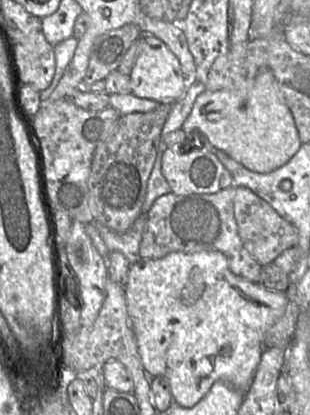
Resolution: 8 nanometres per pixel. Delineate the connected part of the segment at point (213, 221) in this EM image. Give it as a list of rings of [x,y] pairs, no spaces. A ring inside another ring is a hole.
[[[231,186],[213,194],[180,196],[170,192],[157,198],[148,212],[146,227],[139,245],[140,258],[160,259],[172,252],[219,251],[226,256],[229,268],[235,275],[253,283],[260,283],[262,266],[249,254],[238,234],[234,216],[234,195],[235,188]]]

